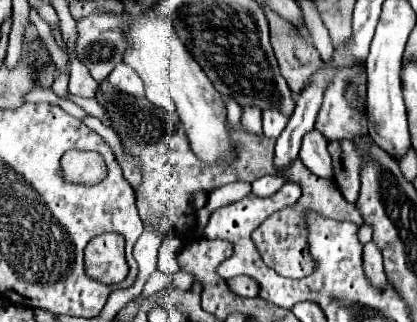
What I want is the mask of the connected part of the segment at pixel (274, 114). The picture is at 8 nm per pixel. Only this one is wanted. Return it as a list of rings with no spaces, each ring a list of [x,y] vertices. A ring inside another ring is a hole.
[[[262,110],[262,122],[264,122],[264,134],[270,138],[278,138],[288,124],[288,116],[280,110]]]

